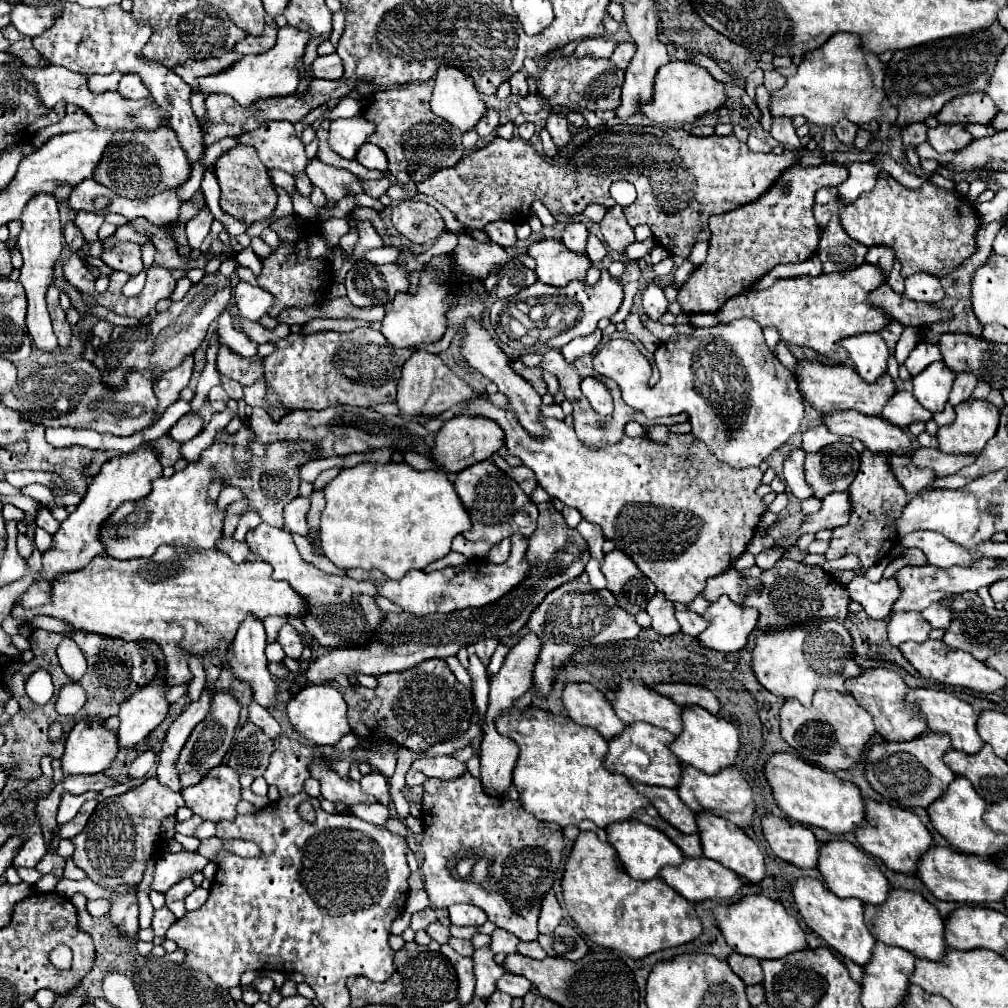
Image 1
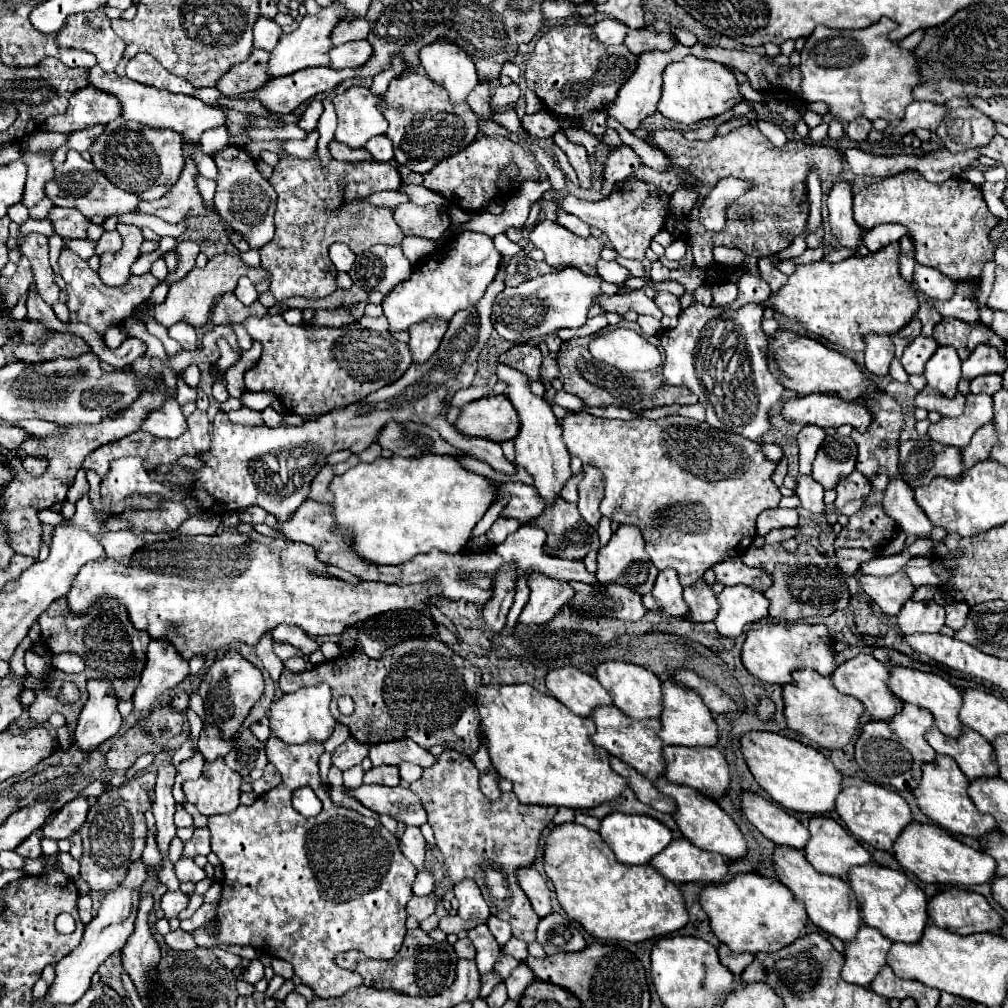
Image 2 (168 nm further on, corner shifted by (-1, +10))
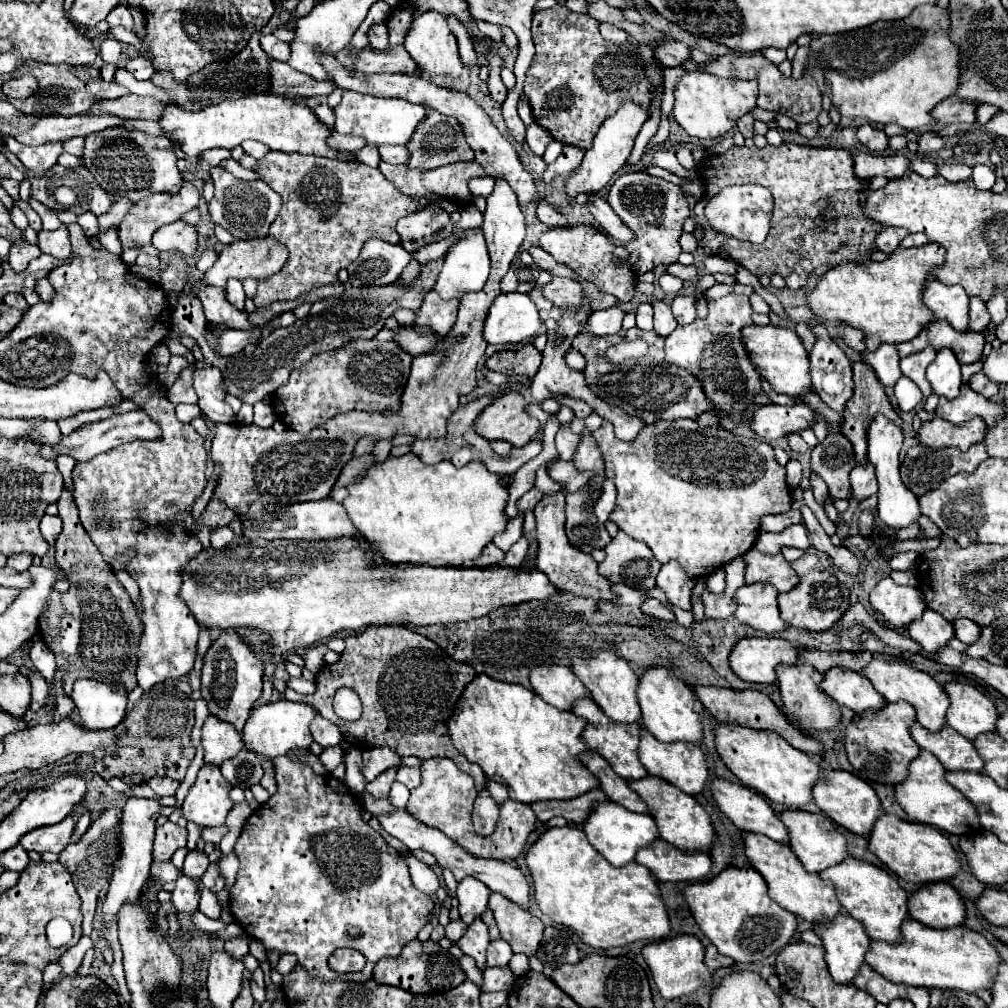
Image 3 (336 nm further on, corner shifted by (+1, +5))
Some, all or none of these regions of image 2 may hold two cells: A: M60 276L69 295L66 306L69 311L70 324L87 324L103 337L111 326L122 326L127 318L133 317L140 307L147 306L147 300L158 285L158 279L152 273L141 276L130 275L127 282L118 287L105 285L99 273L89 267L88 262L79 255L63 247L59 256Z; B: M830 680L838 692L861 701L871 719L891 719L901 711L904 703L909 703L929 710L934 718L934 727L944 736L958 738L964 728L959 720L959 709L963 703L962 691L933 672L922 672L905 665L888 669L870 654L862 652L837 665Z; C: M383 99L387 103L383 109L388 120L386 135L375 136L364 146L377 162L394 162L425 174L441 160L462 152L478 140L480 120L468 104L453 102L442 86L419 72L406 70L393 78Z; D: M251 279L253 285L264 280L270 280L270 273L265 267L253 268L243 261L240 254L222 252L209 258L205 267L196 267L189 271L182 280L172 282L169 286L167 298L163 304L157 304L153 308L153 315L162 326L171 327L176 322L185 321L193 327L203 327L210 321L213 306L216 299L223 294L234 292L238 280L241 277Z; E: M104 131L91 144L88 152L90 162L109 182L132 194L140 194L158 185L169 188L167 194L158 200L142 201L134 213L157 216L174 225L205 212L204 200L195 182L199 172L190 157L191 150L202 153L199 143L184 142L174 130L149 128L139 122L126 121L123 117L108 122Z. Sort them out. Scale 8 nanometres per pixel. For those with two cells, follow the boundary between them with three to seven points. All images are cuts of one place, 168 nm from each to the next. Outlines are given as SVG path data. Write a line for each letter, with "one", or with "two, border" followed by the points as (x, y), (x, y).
A: one
B: two, border (890, 669), (887, 680), (888, 688), (903, 703)
C: two, border (386, 135), (392, 144), (393, 161)
D: one
E: two, border (184, 142), (181, 149), (184, 165), (175, 183), (169, 188)

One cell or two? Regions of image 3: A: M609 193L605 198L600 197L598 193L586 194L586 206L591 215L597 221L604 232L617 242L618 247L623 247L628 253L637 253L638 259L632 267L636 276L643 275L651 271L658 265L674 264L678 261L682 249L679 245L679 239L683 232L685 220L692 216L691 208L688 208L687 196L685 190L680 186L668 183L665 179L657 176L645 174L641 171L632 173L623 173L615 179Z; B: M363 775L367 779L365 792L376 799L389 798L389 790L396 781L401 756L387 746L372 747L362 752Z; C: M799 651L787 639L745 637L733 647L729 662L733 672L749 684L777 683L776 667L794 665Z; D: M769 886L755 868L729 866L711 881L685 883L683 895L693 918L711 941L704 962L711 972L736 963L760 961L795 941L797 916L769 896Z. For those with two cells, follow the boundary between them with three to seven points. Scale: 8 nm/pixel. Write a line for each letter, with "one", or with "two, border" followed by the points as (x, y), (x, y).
A: two, border (605, 197), (612, 211), (631, 232), (631, 237), (626, 241), (616, 241)
B: two, border (397, 768), (394, 766), (389, 767), (367, 782)
C: one
D: two, border (711, 944), (724, 954), (736, 962)

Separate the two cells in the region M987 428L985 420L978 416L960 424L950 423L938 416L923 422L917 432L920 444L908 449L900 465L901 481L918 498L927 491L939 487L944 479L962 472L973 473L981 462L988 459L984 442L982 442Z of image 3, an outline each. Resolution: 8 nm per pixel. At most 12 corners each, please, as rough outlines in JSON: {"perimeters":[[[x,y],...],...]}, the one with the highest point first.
{"perimeters":[[[936,416],[922,423],[917,438],[927,447],[966,452],[987,428],[978,416],[953,424]],[[984,442],[966,452],[917,444],[900,465],[918,498],[944,479],[973,473],[988,456]]]}

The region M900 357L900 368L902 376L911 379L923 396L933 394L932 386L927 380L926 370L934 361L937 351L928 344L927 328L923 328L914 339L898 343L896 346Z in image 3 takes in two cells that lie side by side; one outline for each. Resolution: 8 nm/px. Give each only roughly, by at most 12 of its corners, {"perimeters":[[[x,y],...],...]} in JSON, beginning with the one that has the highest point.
{"perimeters":[[[927,328],[914,339],[898,343],[900,358],[923,350],[928,346]],[[923,350],[900,358],[902,376],[923,396],[933,394],[926,370],[937,351]]]}

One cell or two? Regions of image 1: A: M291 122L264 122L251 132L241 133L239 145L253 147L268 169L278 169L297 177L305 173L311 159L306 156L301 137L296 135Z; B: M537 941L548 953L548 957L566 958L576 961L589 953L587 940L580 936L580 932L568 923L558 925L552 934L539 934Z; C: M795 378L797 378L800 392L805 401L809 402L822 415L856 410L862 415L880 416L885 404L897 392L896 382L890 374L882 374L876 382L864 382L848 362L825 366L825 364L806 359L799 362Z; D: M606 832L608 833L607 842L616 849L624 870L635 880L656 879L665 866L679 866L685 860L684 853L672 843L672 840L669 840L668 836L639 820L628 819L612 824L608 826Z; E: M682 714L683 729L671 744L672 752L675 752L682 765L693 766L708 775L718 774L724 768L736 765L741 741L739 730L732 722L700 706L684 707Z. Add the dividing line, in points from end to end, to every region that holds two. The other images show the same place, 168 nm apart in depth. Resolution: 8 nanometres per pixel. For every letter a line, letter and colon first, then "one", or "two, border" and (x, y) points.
A: one
B: one
C: one
D: one
E: one

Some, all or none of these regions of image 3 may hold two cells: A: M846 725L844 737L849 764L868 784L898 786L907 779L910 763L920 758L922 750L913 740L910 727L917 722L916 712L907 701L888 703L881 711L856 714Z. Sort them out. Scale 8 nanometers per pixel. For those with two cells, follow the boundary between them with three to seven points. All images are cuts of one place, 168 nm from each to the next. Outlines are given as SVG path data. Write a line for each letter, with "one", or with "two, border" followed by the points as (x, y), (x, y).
A: one

